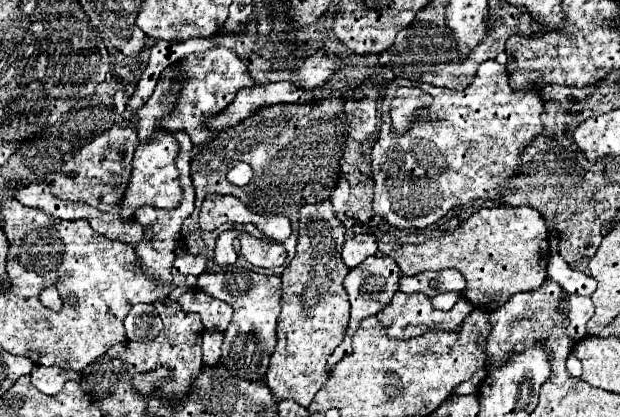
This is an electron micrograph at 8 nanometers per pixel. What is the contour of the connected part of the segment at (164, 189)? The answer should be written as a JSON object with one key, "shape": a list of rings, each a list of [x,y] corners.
{"shape":[[[155,134],[149,144],[139,144],[133,154],[133,172],[129,190],[123,198],[123,220],[129,220],[135,216],[135,210],[139,206],[155,206],[155,208],[175,208],[181,200],[181,186],[179,186],[179,172],[175,168],[175,156],[177,156],[177,140],[171,134]]]}

